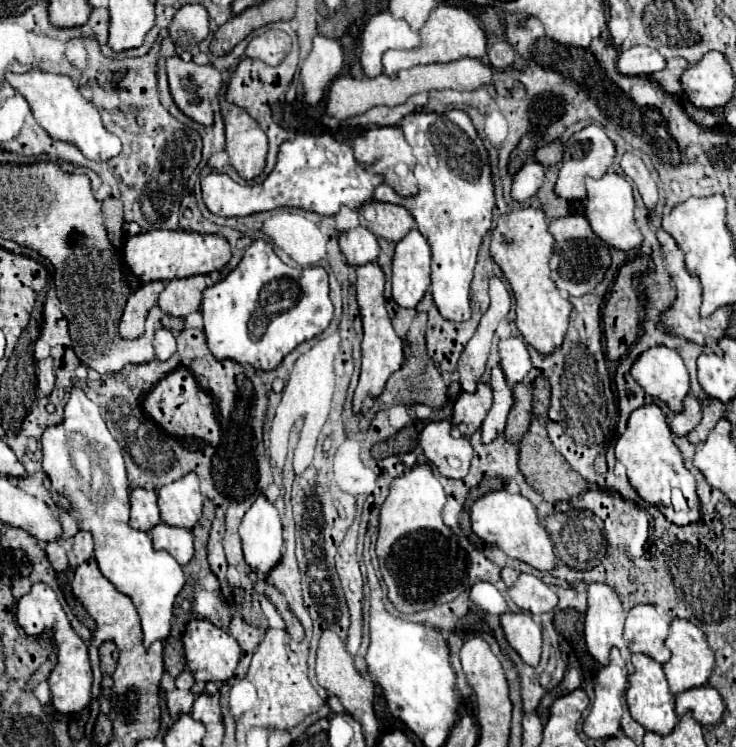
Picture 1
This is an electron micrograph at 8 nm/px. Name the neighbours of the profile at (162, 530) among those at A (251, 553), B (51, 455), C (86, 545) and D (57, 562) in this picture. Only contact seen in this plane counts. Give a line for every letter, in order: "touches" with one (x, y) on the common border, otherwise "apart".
A: apart
B: touches (163, 550)
C: apart
D: apart

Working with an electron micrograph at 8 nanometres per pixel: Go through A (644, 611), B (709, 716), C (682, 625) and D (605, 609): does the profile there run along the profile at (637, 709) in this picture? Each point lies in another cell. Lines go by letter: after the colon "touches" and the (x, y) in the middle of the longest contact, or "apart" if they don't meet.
A: touches (647, 656)
B: touches (674, 706)
C: touches (667, 681)
D: touches (631, 664)

